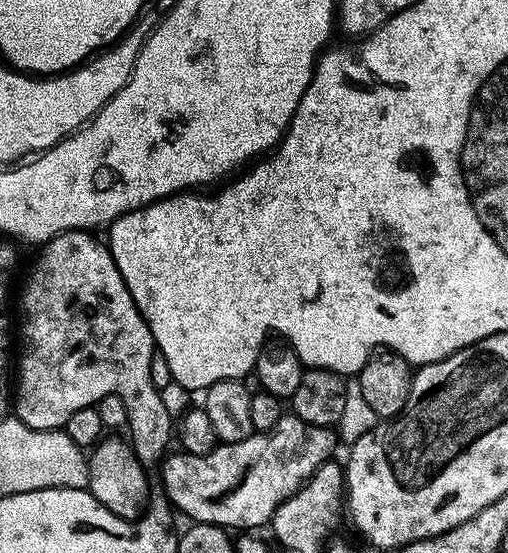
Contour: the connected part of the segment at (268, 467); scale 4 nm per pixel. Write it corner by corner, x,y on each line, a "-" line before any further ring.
294,413
284,414
281,421
277,421
277,425
273,425
273,429
268,431
255,431
249,437
245,437
236,443
220,443
219,446
213,448
207,455
188,455
186,453
168,454
161,464
161,472
163,471
163,491
166,502
170,503
176,512
179,511
183,515
188,515
191,523
208,523
209,525
217,525
234,529
234,527
243,527
239,529
259,529
255,527
266,528
271,522
273,513
287,498
293,493
297,493
299,488
311,478
311,474
315,472
322,463
328,462
332,458
331,450
334,449
337,439
334,434
326,427
318,427
317,425
309,425
305,421
301,421

